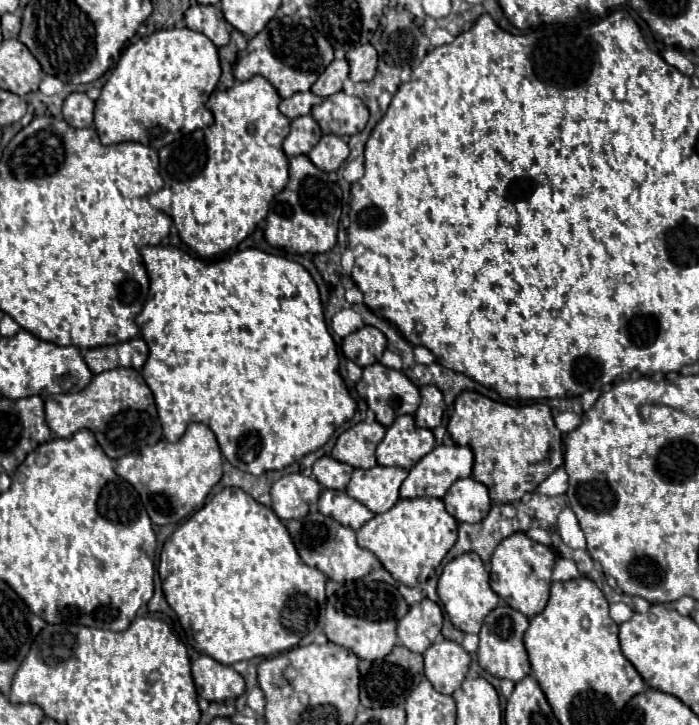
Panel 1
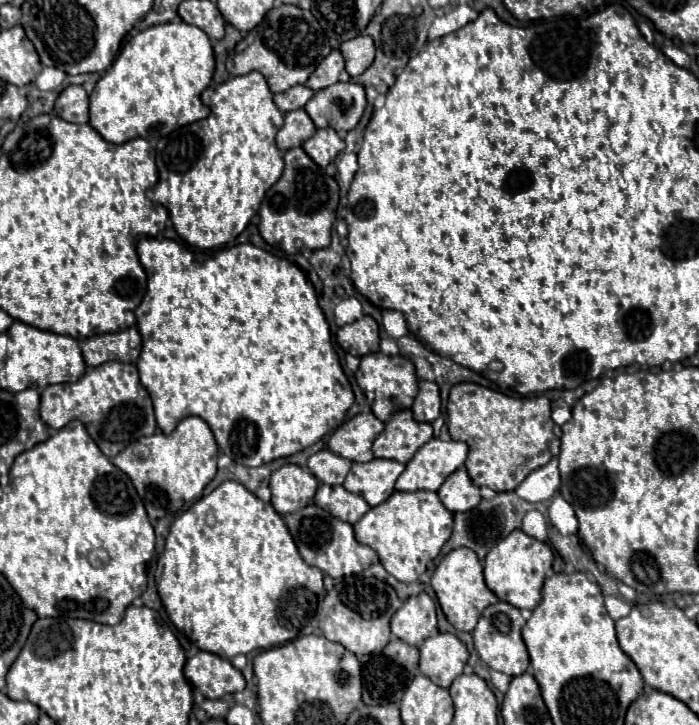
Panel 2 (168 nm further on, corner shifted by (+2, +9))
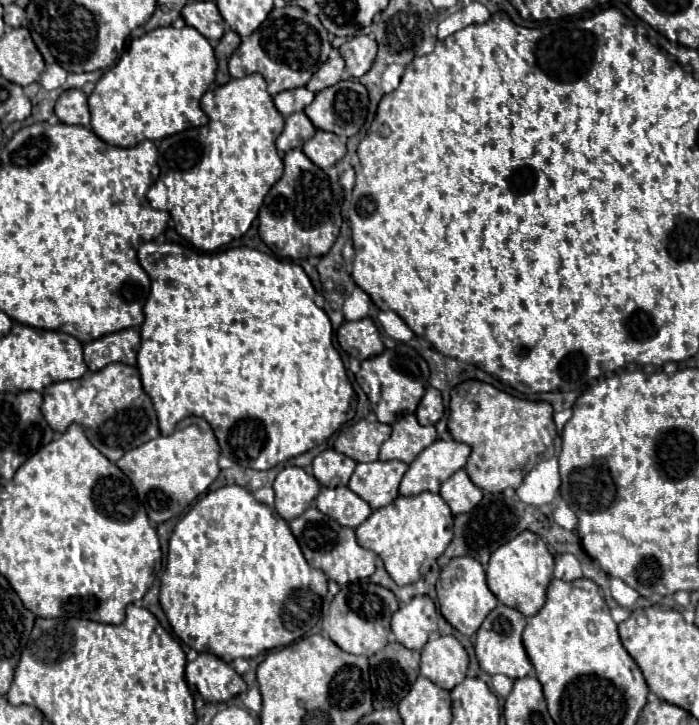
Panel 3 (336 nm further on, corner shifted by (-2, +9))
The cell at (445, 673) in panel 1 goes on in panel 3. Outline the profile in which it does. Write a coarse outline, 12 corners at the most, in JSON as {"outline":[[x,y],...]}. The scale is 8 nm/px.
{"outline":[[452,635],[422,649],[420,675],[444,689],[466,679],[468,653]]}

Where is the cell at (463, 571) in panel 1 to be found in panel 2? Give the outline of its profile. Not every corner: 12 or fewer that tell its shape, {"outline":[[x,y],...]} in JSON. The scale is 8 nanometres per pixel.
{"outline":[[450,551],[432,589],[458,631],[474,631],[498,597],[478,555]]}

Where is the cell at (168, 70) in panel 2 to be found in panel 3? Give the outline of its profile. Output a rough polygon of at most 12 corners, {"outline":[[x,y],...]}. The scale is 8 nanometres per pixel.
{"outline":[[194,27],[132,41],[88,97],[116,147],[208,117],[216,73]]}

